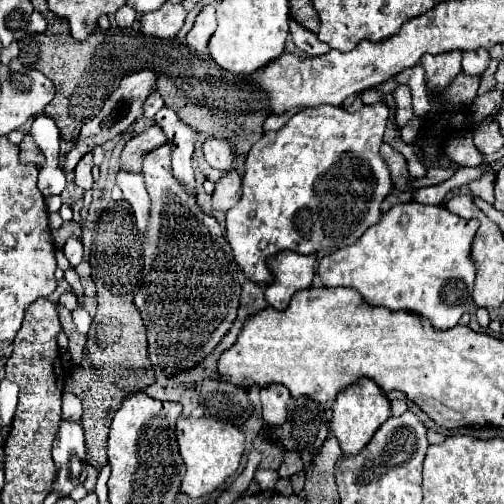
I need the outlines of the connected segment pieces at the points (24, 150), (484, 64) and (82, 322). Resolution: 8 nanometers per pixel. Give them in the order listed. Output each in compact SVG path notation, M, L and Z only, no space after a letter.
M25 135L25 139L23 139L23 143L19 145L19 149L21 149L21 153L19 153L21 163L33 163L33 165L37 165L37 167L43 165L43 153L41 153L39 147L33 143L31 135Z
M475 49L475 51L463 51L463 73L465 75L481 75L489 67L489 51L487 49Z
M77 309L72 312L72 319L77 331L83 335L87 335L89 325L92 323L92 317L85 311L85 309Z

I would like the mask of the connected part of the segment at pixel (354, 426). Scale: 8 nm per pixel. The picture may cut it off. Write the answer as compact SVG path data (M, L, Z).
M359 379L355 383L351 383L351 387L345 387L335 403L333 403L333 415L331 415L331 421L329 421L329 427L331 431L335 433L341 449L345 455L355 455L359 453L367 443L369 439L373 437L373 433L391 417L391 411L389 411L389 399L385 397L385 393L373 383L373 379Z

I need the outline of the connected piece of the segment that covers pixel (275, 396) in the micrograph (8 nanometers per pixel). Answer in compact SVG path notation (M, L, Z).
M271 385L261 389L261 419L271 427L279 427L287 421L287 403L289 391L283 385Z

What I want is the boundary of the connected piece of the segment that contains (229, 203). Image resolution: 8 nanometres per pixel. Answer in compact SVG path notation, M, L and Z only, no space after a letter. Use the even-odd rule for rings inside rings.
M233 171L215 185L215 191L211 195L211 205L215 211L227 213L239 199L241 199L241 177Z

